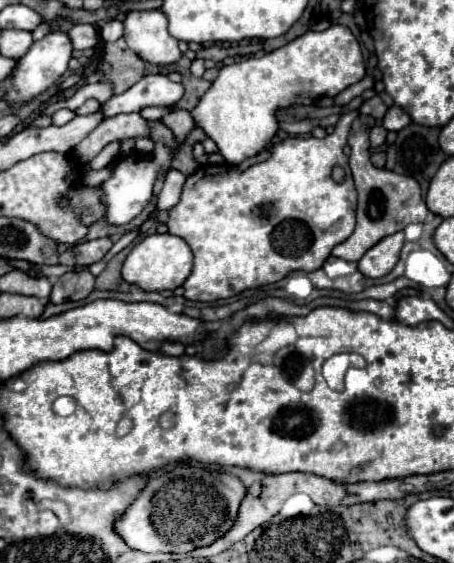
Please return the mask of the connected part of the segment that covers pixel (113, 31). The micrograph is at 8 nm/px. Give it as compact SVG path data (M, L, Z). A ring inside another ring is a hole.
M114 18L100 26L100 38L102 38L102 42L116 42L122 36L122 30L124 30L122 22Z

